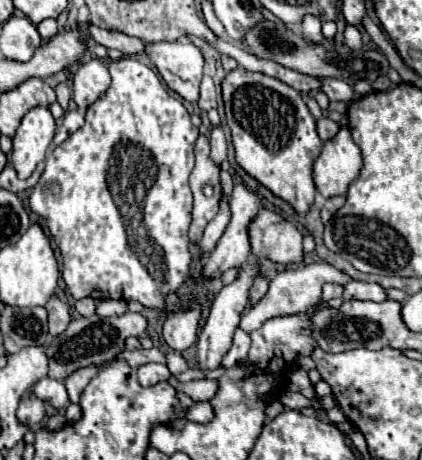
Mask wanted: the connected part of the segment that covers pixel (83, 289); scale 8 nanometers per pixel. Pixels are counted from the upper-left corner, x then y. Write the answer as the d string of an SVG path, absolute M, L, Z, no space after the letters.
M119 58L119 60L111 60L107 62L109 74L113 78L111 88L107 90L105 96L101 96L93 106L87 108L87 116L85 116L85 124L71 134L63 144L55 146L55 150L47 156L45 160L45 170L37 182L37 186L31 190L29 196L29 210L35 212L37 216L45 218L45 224L61 252L61 260L63 260L63 268L61 268L61 276L63 282L67 284L71 296L75 300L91 296L91 298L99 298L99 300L137 300L147 308L161 308L163 300L167 296L167 292L177 292L183 282L189 278L189 266L191 266L191 254L189 254L189 224L191 224L191 208L193 208L193 194L189 188L189 174L193 170L195 164L195 142L199 138L199 128L195 128L191 124L191 116L185 110L185 106L181 104L181 100L177 100L175 96L171 96L165 86L161 84L159 76L143 62L135 60L135 58Z

